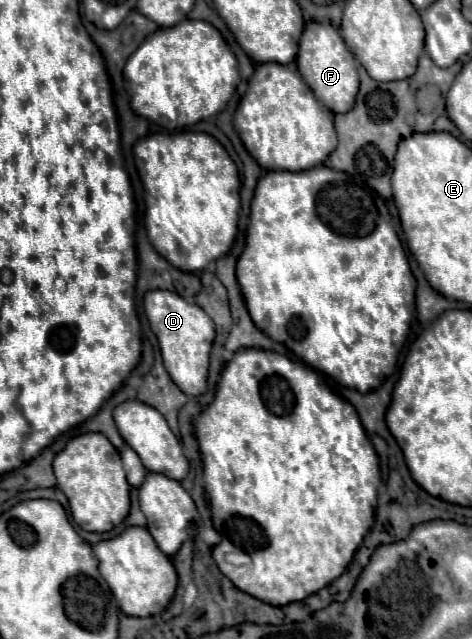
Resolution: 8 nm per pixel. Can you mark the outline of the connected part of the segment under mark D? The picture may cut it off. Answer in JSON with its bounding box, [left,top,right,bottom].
[145,291,215,395]

